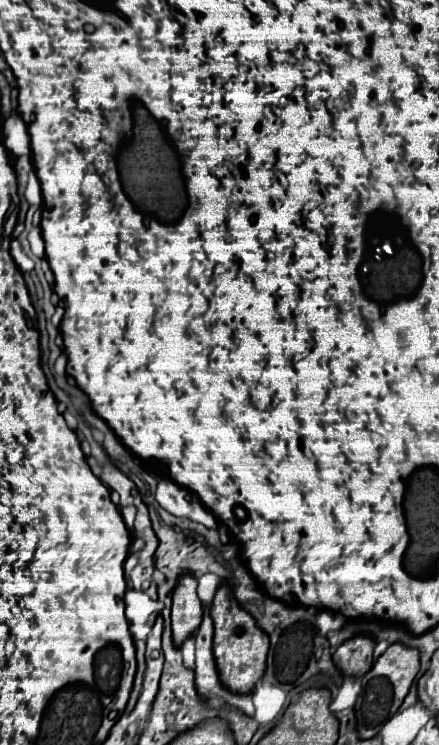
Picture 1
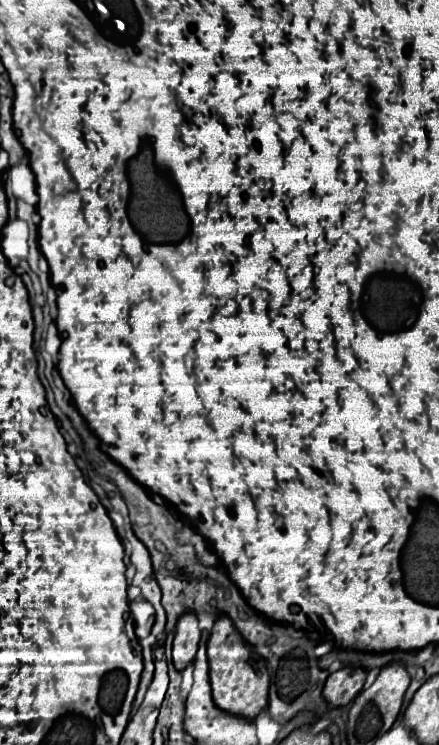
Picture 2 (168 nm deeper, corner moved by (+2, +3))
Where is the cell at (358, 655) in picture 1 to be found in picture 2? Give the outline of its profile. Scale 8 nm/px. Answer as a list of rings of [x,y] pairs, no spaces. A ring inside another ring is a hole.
[[[360,668],[338,670],[338,672],[328,676],[322,696],[324,696],[324,700],[328,702],[330,708],[344,708],[362,690],[364,680],[366,680],[366,672],[360,670]]]

